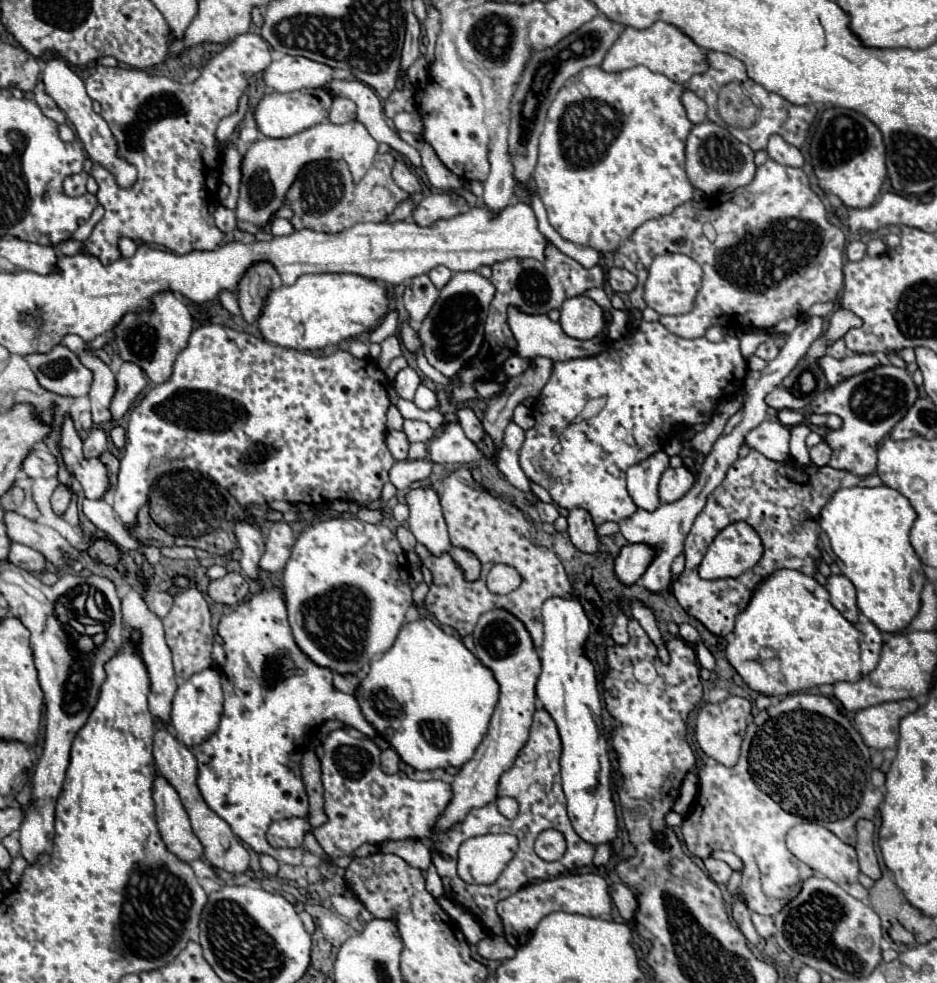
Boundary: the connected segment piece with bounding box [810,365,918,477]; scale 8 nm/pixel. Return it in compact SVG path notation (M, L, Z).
M880 365L866 373L844 379L842 383L826 389L814 403L810 403L812 413L816 415L838 415L842 419L840 429L828 429L824 441L832 449L830 467L838 467L852 475L872 475L876 473L876 451L878 443L892 431L892 427L906 415L906 411L914 405L918 397L918 389L908 375L906 369L898 369L894 365Z

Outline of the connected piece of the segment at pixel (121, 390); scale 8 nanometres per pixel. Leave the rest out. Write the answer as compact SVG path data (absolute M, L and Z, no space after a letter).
M122 363L118 375L116 375L116 393L112 397L110 403L110 413L112 413L112 421L120 419L132 405L132 401L136 399L136 395L146 387L148 377L144 375L144 371L134 365L134 363Z

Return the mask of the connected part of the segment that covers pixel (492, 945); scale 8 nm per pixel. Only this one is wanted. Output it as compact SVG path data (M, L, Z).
M488 935L488 937L484 937L484 939L478 943L478 953L480 953L484 959L504 961L504 959L514 957L516 949L514 949L514 947L512 947L504 937Z

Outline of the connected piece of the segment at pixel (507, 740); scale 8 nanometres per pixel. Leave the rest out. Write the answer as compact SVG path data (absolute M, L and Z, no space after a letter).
M492 609L478 619L474 629L474 645L476 645L476 657L494 671L494 677L500 685L500 701L494 709L488 733L476 749L474 759L468 761L454 775L450 783L452 799L444 809L444 813L438 817L434 833L450 831L450 827L462 823L462 819L466 819L466 815L474 807L484 807L496 801L498 779L504 771L508 771L514 765L518 751L528 741L532 715L536 709L536 681L542 671L542 663L538 657L538 649L534 647L524 623L518 617L510 615L510 611L506 609Z

